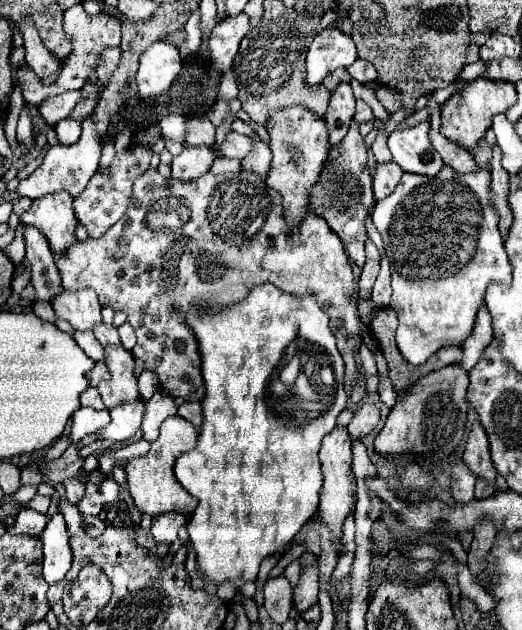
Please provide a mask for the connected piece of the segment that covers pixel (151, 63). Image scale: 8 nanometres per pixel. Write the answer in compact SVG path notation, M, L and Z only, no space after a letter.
M155 42L145 50L139 62L137 84L139 94L145 96L159 96L169 90L173 80L179 76L181 70L181 56L177 48L169 42Z

